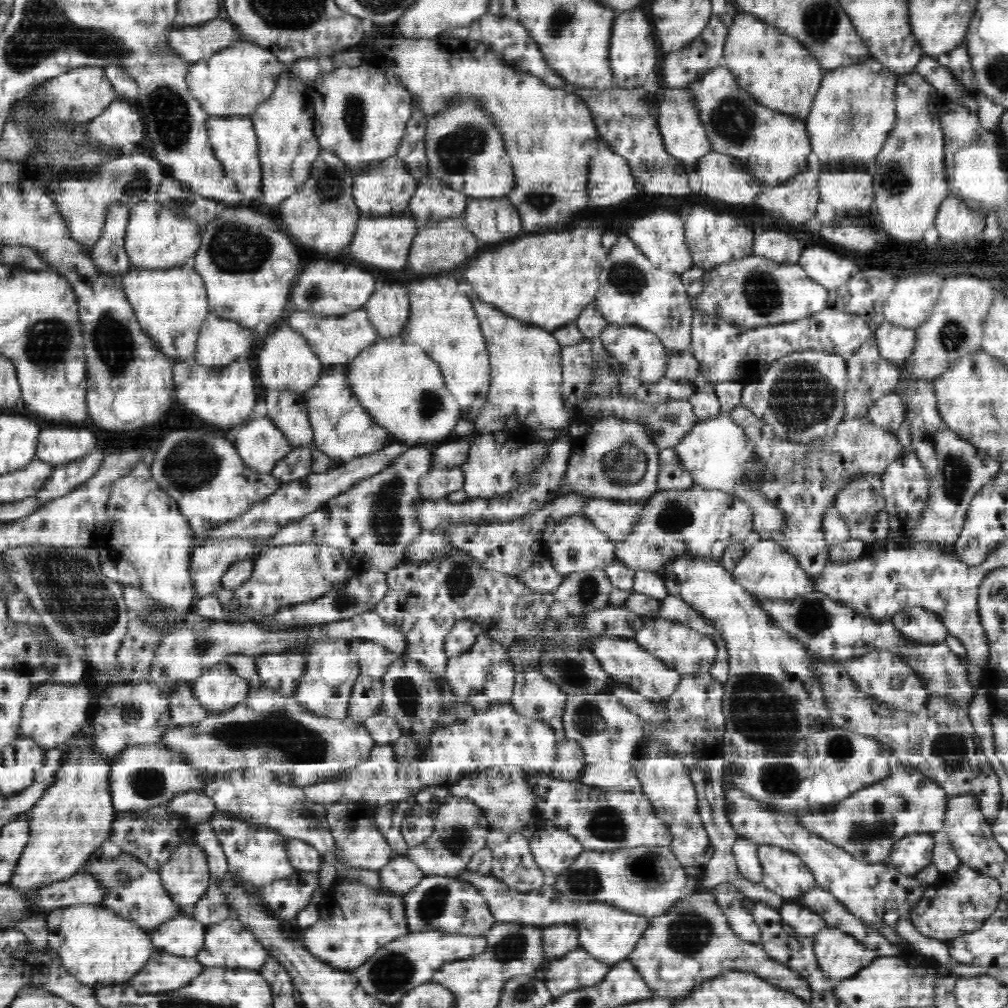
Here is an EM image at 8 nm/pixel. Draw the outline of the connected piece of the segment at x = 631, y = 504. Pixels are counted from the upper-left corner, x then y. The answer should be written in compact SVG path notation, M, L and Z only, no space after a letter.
M591 498L584 506L584 515L616 545L632 532L641 509L648 499L621 501L620 499Z

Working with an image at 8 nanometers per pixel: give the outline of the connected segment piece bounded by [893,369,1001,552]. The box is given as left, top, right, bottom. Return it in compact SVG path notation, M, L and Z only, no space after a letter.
M901 370L902 375L893 392L896 392L902 398L905 419L908 419L909 430L912 431L911 446L922 466L926 469L929 482L928 502L924 506L924 512L921 513L920 520L912 529L907 531L907 540L914 543L932 542L934 546L940 547L940 550L948 552L955 548L955 542L964 528L972 497L978 494L982 487L986 486L1001 471L1001 463L990 458L984 451L980 452L971 442L964 440L963 437L958 436L948 428L939 413L937 398L935 397L935 381L919 380L919 377L912 374L910 370Z

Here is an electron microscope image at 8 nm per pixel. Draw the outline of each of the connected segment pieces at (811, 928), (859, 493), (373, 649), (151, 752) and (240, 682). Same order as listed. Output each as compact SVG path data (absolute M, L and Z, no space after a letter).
M786 901L779 913L785 927L796 935L813 937L827 927L822 917L796 903Z
M860 474L854 480L850 480L844 490L836 494L835 507L849 528L850 538L861 540L867 550L876 544L887 545L889 514L885 509L886 501L883 495L883 482L881 474Z
M354 639L350 646L357 654L361 673L372 678L381 679L388 672L388 666L401 655L373 640Z
M162 742L126 747L111 760L109 766L109 789L117 812L148 811L162 807L184 792L204 790L210 782L182 759L178 751Z
M223 661L203 670L192 687L196 700L209 714L234 708L242 703L250 692L247 681L236 675L234 669Z

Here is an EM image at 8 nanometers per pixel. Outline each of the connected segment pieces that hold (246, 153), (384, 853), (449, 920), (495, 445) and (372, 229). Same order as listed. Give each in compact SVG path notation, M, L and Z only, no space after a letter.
M212 116L207 120L207 135L215 157L223 164L226 175L234 179L245 202L257 203L262 194L262 168L252 119L249 116Z
M338 801L327 807L327 828L331 830L332 837L336 838L339 846L339 860L351 868L366 868L380 870L384 868L394 856L390 844L378 826L374 826L372 816L377 808L366 802Z
M426 875L410 892L403 896L409 932L426 932L439 930L448 933L463 933L464 936L487 934L495 923L487 899L470 881L459 877Z
M526 426L515 429L477 433L463 465L464 484L461 488L468 498L495 497L519 487L548 456L547 443L536 437L536 431Z
M361 215L359 223L356 223L355 235L349 244L350 254L364 262L378 266L378 268L406 268L408 255L414 237L420 230L412 216L374 216Z

